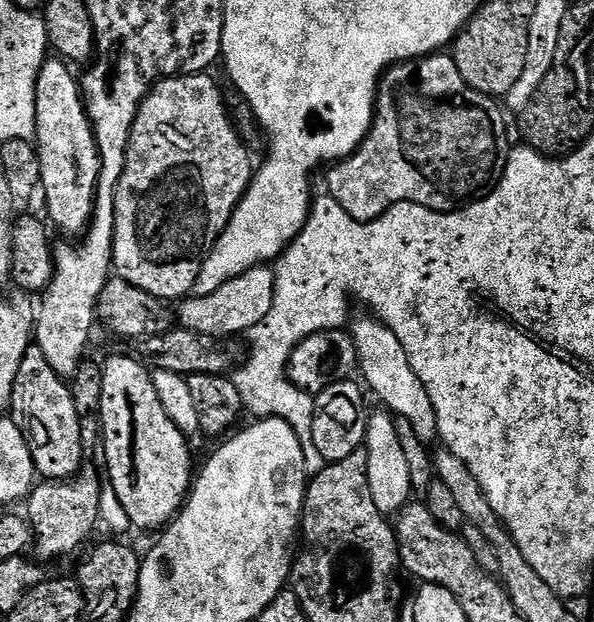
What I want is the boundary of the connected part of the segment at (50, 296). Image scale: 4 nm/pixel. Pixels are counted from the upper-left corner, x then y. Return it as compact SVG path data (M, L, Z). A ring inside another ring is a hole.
M98 207L84 233L82 244L61 242L52 249L53 277L40 293L41 305L35 315L35 343L43 350L47 366L59 377L71 378L83 362L81 356L89 344L95 326L97 298L111 277L113 263L113 210ZM81 356L81 357L80 357Z

